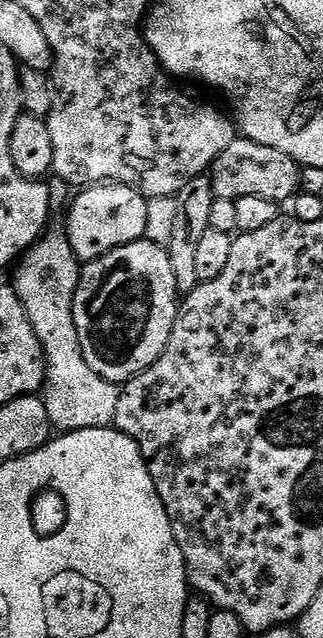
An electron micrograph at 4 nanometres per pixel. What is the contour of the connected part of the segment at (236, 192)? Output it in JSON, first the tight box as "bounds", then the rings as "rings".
{"bounds":[209,136,301,204],"rings":[[[237,136],[209,171],[211,188],[216,199],[236,200],[245,196],[267,198],[269,201],[284,204],[301,190],[301,167],[285,152],[277,152],[277,148],[265,148],[248,138]]]}

